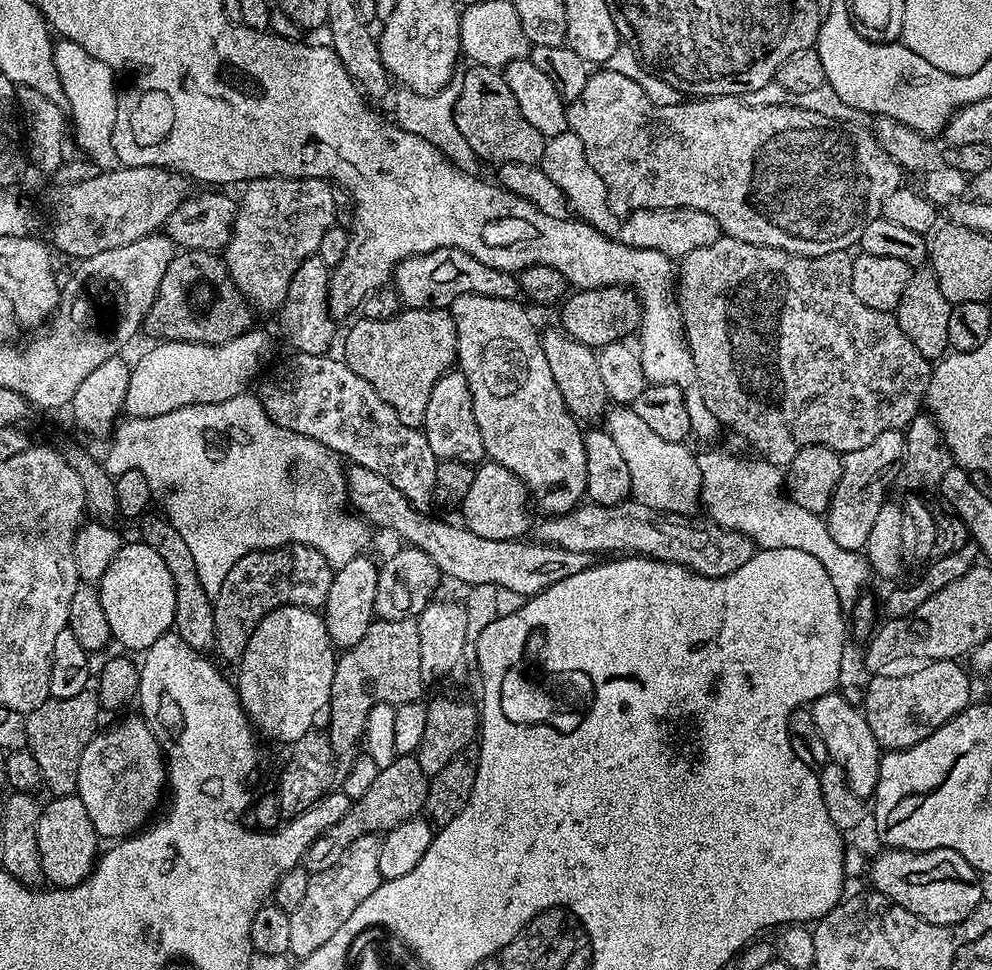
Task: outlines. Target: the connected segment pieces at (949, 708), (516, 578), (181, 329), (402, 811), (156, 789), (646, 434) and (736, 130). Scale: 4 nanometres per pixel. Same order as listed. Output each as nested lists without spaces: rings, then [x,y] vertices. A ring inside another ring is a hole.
[[[933,660],[916,666],[905,676],[876,674],[864,689],[862,711],[881,749],[895,750],[914,746],[922,738],[930,738],[946,722],[967,708],[972,696],[972,684],[964,673],[963,663],[953,660]]]
[[[352,464],[347,469],[346,475],[348,477],[348,503],[368,521],[369,525],[375,526],[377,529],[379,529],[378,527],[385,528],[388,532],[397,532],[404,539],[403,543],[405,545],[430,554],[434,566],[438,566],[441,574],[447,579],[449,576],[450,579],[457,580],[458,583],[464,584],[463,586],[492,583],[496,588],[514,590],[515,593],[526,597],[536,596],[542,590],[554,586],[554,582],[562,582],[562,578],[574,578],[574,574],[592,567],[594,563],[593,557],[587,552],[562,550],[553,544],[539,542],[524,544],[528,542],[523,539],[495,540],[494,538],[482,538],[466,527],[457,526],[455,528],[454,525],[447,524],[444,520],[435,520],[434,517],[427,516],[424,510],[421,510],[417,505],[409,502],[406,494],[402,494],[402,490],[398,490],[398,486],[386,482],[386,478],[382,478],[382,474],[374,474],[374,470],[366,470],[366,466]]]
[[[181,251],[173,256],[158,294],[144,316],[143,331],[157,341],[225,344],[253,327],[253,309],[230,278],[223,259],[214,252]]]
[[[397,755],[390,766],[379,769],[377,776],[368,784],[368,789],[359,797],[353,799],[352,804],[346,810],[346,814],[330,830],[326,830],[321,836],[308,847],[302,867],[309,872],[321,872],[330,870],[338,858],[350,846],[350,842],[358,842],[363,836],[375,836],[383,834],[394,826],[406,822],[410,818],[421,815],[424,812],[424,803],[428,793],[428,782],[430,777],[418,766],[415,755]]]
[[[135,715],[110,725],[105,732],[97,731],[82,750],[82,762],[78,762],[74,795],[86,806],[97,837],[105,836],[108,842],[136,835],[157,815],[156,807],[166,796],[168,769],[164,751],[143,715]]]
[[[612,406],[606,413],[606,431],[630,470],[630,486],[632,496],[643,504],[649,504],[659,512],[692,516],[695,508],[701,507],[700,471],[696,461],[697,453],[688,449],[687,443],[666,442],[666,438],[658,438],[642,418],[638,418],[635,407]]]
[[[596,70],[589,75],[585,89],[578,98],[567,105],[568,127],[578,138],[582,138],[582,146],[586,146],[586,158],[590,158],[590,166],[598,170],[598,178],[608,187],[608,204],[617,217],[623,218],[629,212],[643,208],[693,208],[706,210],[710,218],[718,222],[721,233],[733,236],[742,242],[750,242],[767,248],[777,248],[793,252],[799,256],[821,256],[831,252],[848,252],[855,249],[862,238],[862,230],[870,226],[872,220],[881,219],[886,198],[902,187],[902,169],[895,164],[882,150],[871,131],[864,129],[863,123],[851,124],[834,118],[825,118],[822,114],[814,114],[814,110],[802,110],[792,104],[778,106],[758,106],[750,104],[734,96],[710,96],[692,98],[687,102],[674,106],[658,106],[648,100],[646,91],[633,78],[626,78],[609,70]]]

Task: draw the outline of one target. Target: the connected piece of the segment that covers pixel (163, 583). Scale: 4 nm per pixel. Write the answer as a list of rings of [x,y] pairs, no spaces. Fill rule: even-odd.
[[[142,542],[135,543],[121,543],[118,554],[114,554],[114,562],[110,562],[106,574],[102,574],[98,587],[113,641],[140,654],[154,646],[158,638],[173,631],[174,578],[170,578],[170,570],[166,570],[166,562],[162,562],[157,552]]]

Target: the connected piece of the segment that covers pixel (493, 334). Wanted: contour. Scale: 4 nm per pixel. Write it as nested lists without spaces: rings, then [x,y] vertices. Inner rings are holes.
[[[463,296],[455,300],[450,311],[458,338],[456,359],[459,371],[464,373],[470,386],[474,422],[478,422],[478,434],[482,434],[487,459],[493,464],[506,466],[506,470],[523,480],[529,497],[539,511],[541,508],[548,516],[561,516],[572,511],[586,496],[584,432],[576,417],[568,413],[568,407],[562,402],[562,390],[558,390],[554,383],[546,354],[542,354],[541,333],[536,332],[523,307],[525,305],[516,300],[493,296]]]

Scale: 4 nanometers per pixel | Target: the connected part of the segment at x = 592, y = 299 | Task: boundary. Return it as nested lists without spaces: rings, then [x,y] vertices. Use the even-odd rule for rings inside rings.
[[[582,288],[573,291],[563,301],[559,327],[570,338],[582,342],[587,348],[599,350],[616,340],[624,340],[635,333],[640,326],[642,305],[629,289]]]

